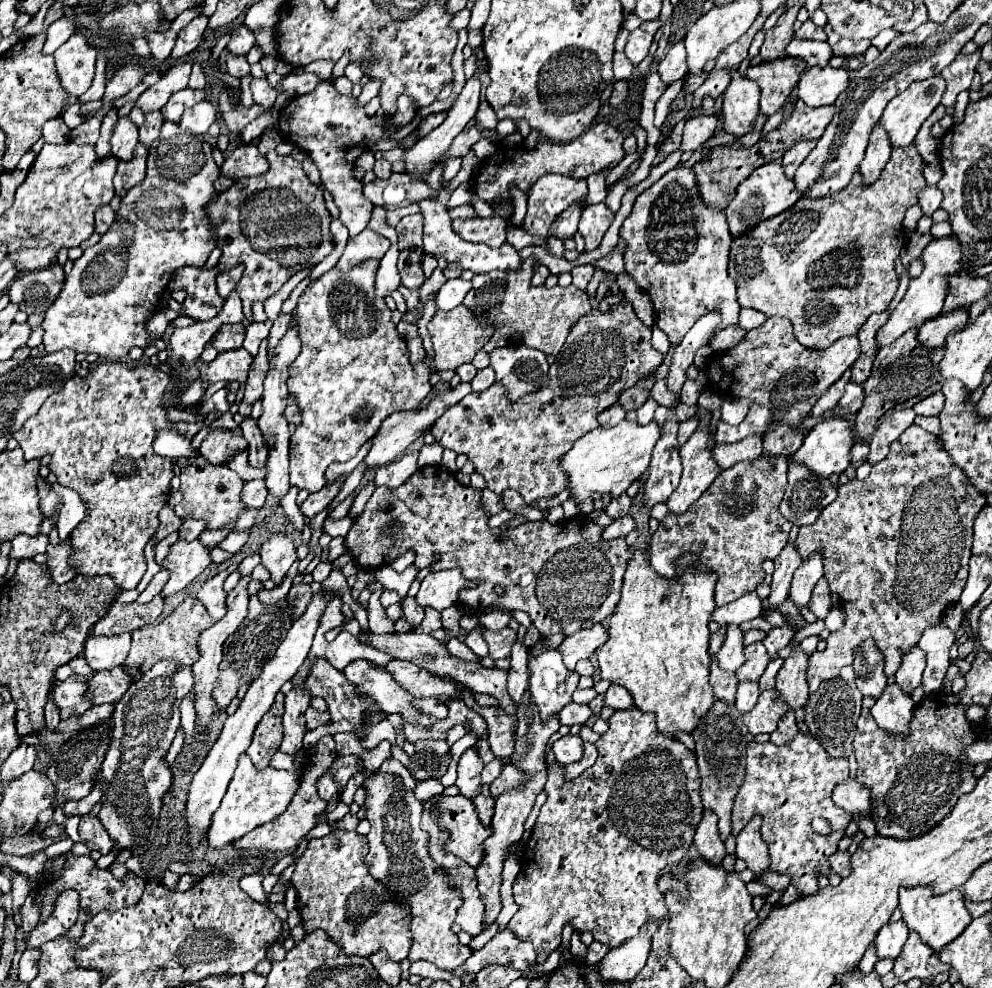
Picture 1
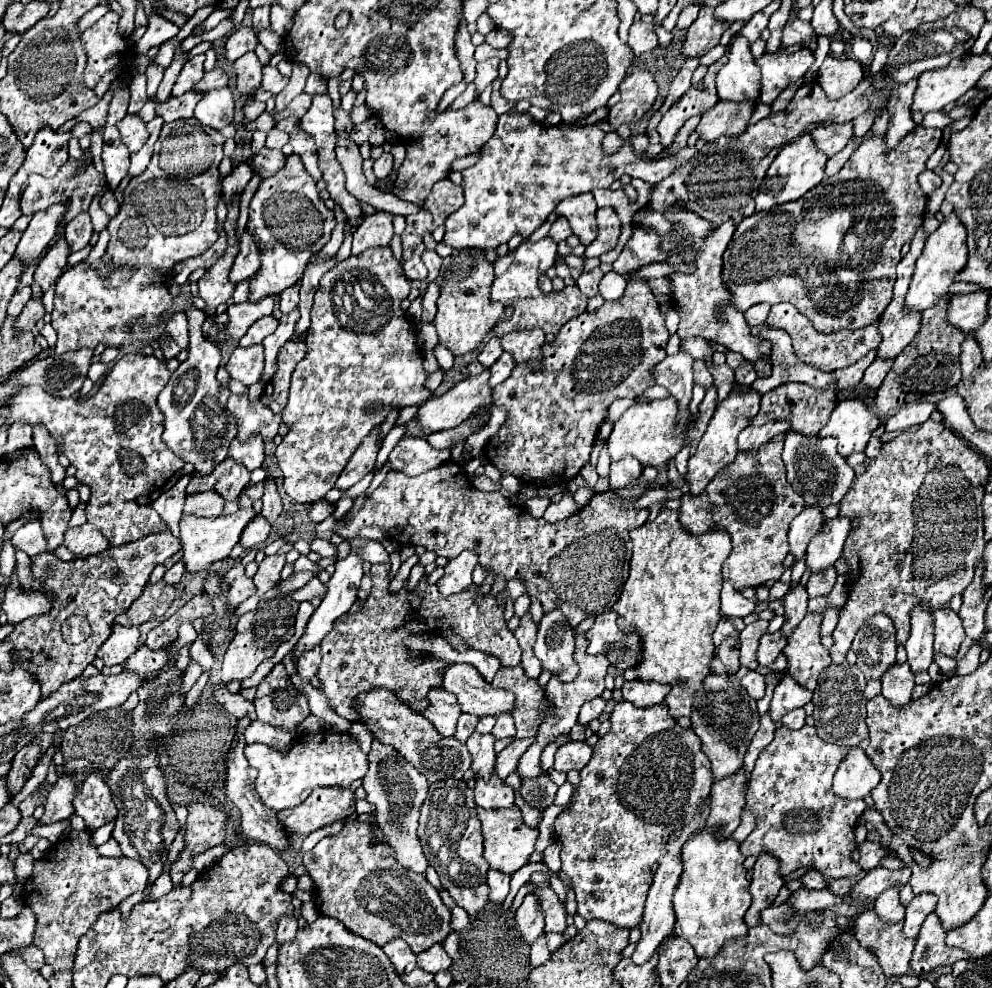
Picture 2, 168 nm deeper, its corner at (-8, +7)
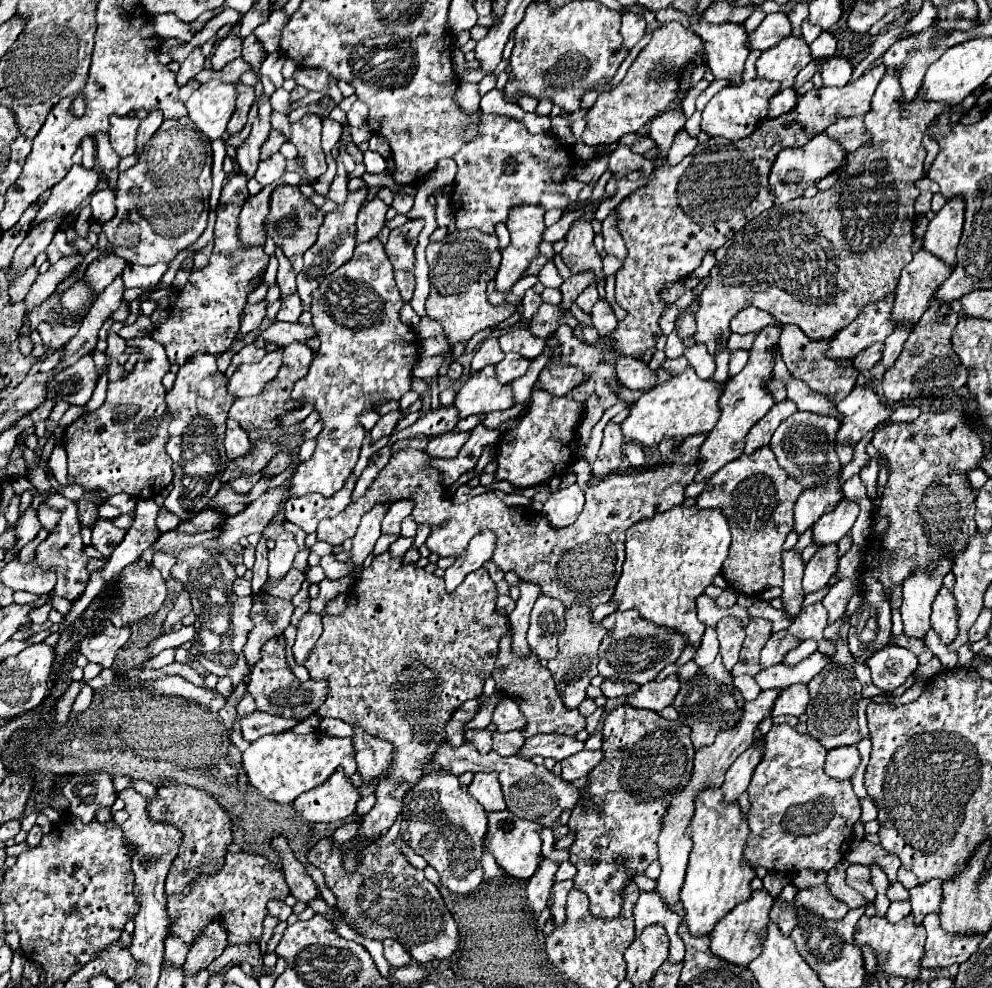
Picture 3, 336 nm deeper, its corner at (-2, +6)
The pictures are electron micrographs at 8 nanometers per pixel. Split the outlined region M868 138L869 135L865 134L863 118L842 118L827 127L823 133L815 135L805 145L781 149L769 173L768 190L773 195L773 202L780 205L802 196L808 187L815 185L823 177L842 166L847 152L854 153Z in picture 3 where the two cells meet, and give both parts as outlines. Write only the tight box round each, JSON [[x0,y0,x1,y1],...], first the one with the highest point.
[[823,117,869,154],[768,133,847,205]]

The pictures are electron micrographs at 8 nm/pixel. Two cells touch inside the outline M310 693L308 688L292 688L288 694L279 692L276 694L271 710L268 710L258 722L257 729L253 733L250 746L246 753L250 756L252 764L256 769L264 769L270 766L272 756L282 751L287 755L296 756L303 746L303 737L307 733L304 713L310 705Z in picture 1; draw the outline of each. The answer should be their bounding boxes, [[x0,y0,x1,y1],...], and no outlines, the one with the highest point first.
[[279,688,310,756],[246,694,285,769]]

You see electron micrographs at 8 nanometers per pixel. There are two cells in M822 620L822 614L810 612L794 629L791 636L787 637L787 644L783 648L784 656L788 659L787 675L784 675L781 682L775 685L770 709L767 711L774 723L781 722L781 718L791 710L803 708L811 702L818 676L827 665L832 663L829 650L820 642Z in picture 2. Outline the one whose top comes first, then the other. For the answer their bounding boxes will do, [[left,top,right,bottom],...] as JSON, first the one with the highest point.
[[783,612,832,691],[767,675,813,723]]

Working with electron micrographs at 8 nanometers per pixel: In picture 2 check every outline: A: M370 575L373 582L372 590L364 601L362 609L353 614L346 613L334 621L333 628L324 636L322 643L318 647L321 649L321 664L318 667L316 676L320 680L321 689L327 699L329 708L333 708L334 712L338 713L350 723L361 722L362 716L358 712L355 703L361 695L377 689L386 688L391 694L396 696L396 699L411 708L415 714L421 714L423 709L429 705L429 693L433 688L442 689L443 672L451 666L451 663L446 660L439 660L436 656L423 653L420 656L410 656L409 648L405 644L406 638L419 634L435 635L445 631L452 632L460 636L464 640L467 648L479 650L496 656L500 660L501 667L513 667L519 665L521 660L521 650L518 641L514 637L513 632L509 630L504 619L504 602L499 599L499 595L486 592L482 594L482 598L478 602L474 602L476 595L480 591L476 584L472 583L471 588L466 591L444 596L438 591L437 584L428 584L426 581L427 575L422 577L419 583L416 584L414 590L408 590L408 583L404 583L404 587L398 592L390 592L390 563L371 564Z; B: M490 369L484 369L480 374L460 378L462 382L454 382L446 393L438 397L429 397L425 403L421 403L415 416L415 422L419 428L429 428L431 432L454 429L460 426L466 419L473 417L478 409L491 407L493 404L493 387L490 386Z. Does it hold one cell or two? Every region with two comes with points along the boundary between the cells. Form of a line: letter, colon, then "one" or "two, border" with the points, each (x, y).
A: one
B: one

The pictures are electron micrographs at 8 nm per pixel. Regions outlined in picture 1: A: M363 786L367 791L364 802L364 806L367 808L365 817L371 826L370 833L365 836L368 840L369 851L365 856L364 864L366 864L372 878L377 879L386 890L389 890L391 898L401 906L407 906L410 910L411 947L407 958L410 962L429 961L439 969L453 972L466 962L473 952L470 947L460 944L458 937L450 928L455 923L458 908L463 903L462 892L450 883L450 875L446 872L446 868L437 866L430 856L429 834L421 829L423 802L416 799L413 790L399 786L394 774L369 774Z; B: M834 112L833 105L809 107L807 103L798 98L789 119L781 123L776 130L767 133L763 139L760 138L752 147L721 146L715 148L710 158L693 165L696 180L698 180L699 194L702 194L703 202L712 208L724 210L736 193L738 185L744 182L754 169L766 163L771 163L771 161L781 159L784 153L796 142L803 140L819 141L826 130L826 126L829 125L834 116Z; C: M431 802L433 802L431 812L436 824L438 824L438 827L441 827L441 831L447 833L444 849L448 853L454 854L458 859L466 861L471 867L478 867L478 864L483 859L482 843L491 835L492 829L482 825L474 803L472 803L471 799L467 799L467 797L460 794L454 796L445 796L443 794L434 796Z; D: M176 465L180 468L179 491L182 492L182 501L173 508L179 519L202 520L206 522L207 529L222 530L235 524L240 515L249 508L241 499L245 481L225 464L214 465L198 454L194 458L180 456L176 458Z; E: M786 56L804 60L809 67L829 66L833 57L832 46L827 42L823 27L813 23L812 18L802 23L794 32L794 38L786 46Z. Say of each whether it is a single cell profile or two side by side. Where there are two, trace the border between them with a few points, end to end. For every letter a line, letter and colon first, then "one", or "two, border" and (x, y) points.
A: one
B: one
C: one
D: one
E: two, border (794, 38), (810, 39), (826, 42)

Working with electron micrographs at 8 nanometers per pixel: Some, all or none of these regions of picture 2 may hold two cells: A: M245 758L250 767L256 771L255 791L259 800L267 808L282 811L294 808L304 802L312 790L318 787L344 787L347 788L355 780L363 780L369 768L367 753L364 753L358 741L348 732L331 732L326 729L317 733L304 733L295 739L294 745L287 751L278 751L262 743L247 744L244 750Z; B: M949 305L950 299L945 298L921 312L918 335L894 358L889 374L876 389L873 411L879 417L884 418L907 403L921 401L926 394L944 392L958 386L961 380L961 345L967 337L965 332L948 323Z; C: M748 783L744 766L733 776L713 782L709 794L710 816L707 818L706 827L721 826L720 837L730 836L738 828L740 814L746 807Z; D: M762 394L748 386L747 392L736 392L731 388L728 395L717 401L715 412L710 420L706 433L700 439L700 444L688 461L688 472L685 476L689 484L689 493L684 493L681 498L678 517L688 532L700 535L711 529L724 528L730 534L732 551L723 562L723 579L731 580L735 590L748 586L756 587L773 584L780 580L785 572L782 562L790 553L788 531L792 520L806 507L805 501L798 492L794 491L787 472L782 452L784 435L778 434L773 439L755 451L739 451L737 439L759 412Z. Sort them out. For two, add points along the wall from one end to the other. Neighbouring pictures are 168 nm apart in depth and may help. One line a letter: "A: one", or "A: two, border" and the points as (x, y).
A: one
B: one
C: one
D: two, border (739, 451), (731, 462), (698, 493), (689, 493)

